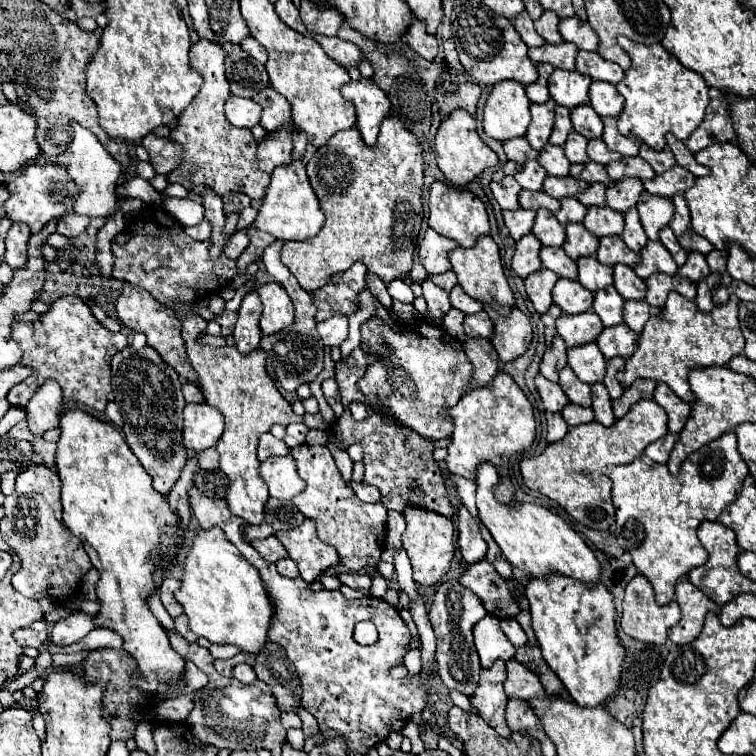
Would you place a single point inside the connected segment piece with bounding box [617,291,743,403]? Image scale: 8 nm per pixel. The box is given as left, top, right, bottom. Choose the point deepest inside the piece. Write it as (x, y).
(682, 337)

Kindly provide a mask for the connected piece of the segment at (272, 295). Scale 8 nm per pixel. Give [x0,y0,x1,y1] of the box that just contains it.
[257,283,293,335]

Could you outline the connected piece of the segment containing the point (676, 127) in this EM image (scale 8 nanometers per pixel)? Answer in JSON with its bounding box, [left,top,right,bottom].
[617,37,709,151]

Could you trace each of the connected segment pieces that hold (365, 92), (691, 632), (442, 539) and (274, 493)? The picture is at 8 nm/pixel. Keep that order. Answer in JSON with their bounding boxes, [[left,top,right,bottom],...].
[[341,79,391,147],[669,581,721,645],[403,507,455,585],[259,457,305,499]]

